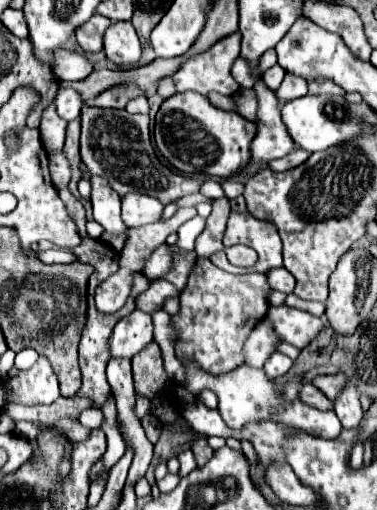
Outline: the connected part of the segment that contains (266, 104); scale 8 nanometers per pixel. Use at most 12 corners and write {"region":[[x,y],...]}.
{"region":[[256,81],[258,135],[252,161],[286,157],[298,147],[282,125],[278,101]]}

